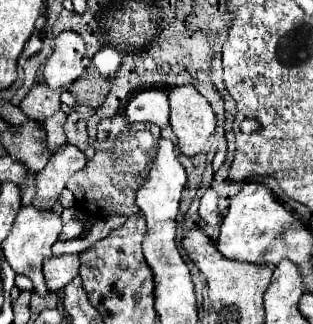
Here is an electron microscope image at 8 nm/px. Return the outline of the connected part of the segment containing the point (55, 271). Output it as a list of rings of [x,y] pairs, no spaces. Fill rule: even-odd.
[[[66,254],[66,256],[52,256],[44,262],[44,278],[52,292],[62,290],[74,276],[78,276],[80,256]]]

